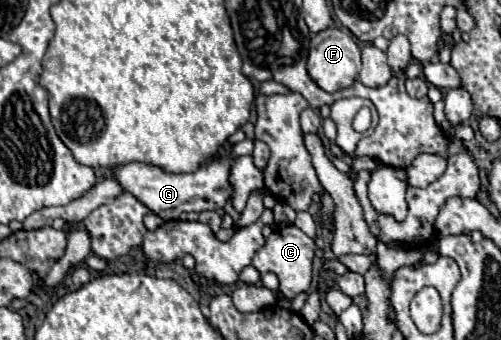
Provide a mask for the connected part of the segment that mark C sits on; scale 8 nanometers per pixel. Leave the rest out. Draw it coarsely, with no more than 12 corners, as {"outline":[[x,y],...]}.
{"outline":[[276,228],[252,266],[294,298],[312,282],[314,240]]}

